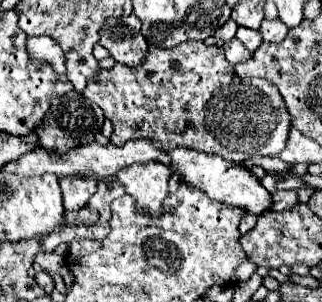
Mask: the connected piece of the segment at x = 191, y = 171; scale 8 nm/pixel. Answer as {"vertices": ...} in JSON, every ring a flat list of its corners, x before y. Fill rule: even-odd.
{"vertices":[[174,147,174,149,168,149,166,153,172,159,172,163,170,163,172,173,180,175,180,183,194,187,198,191,204,191,210,199,220,201,230,207,244,209,256,217,260,217,262,213,266,213,272,207,272,195,260,185,260,181,244,165,238,165,238,163,228,161,218,155,188,149,188,147]]}

